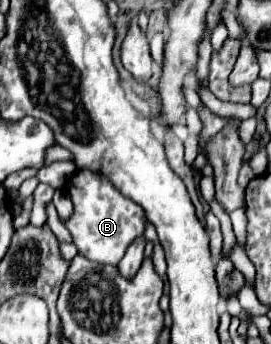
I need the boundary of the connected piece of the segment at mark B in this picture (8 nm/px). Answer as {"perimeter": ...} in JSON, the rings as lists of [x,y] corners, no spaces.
{"perimeter":[[[80,170],[70,178],[70,184],[74,186],[68,188],[74,202],[74,214],[64,220],[64,226],[70,230],[78,252],[92,262],[118,264],[128,244],[144,232],[144,210],[140,210],[130,198],[122,196],[102,174]]]}

